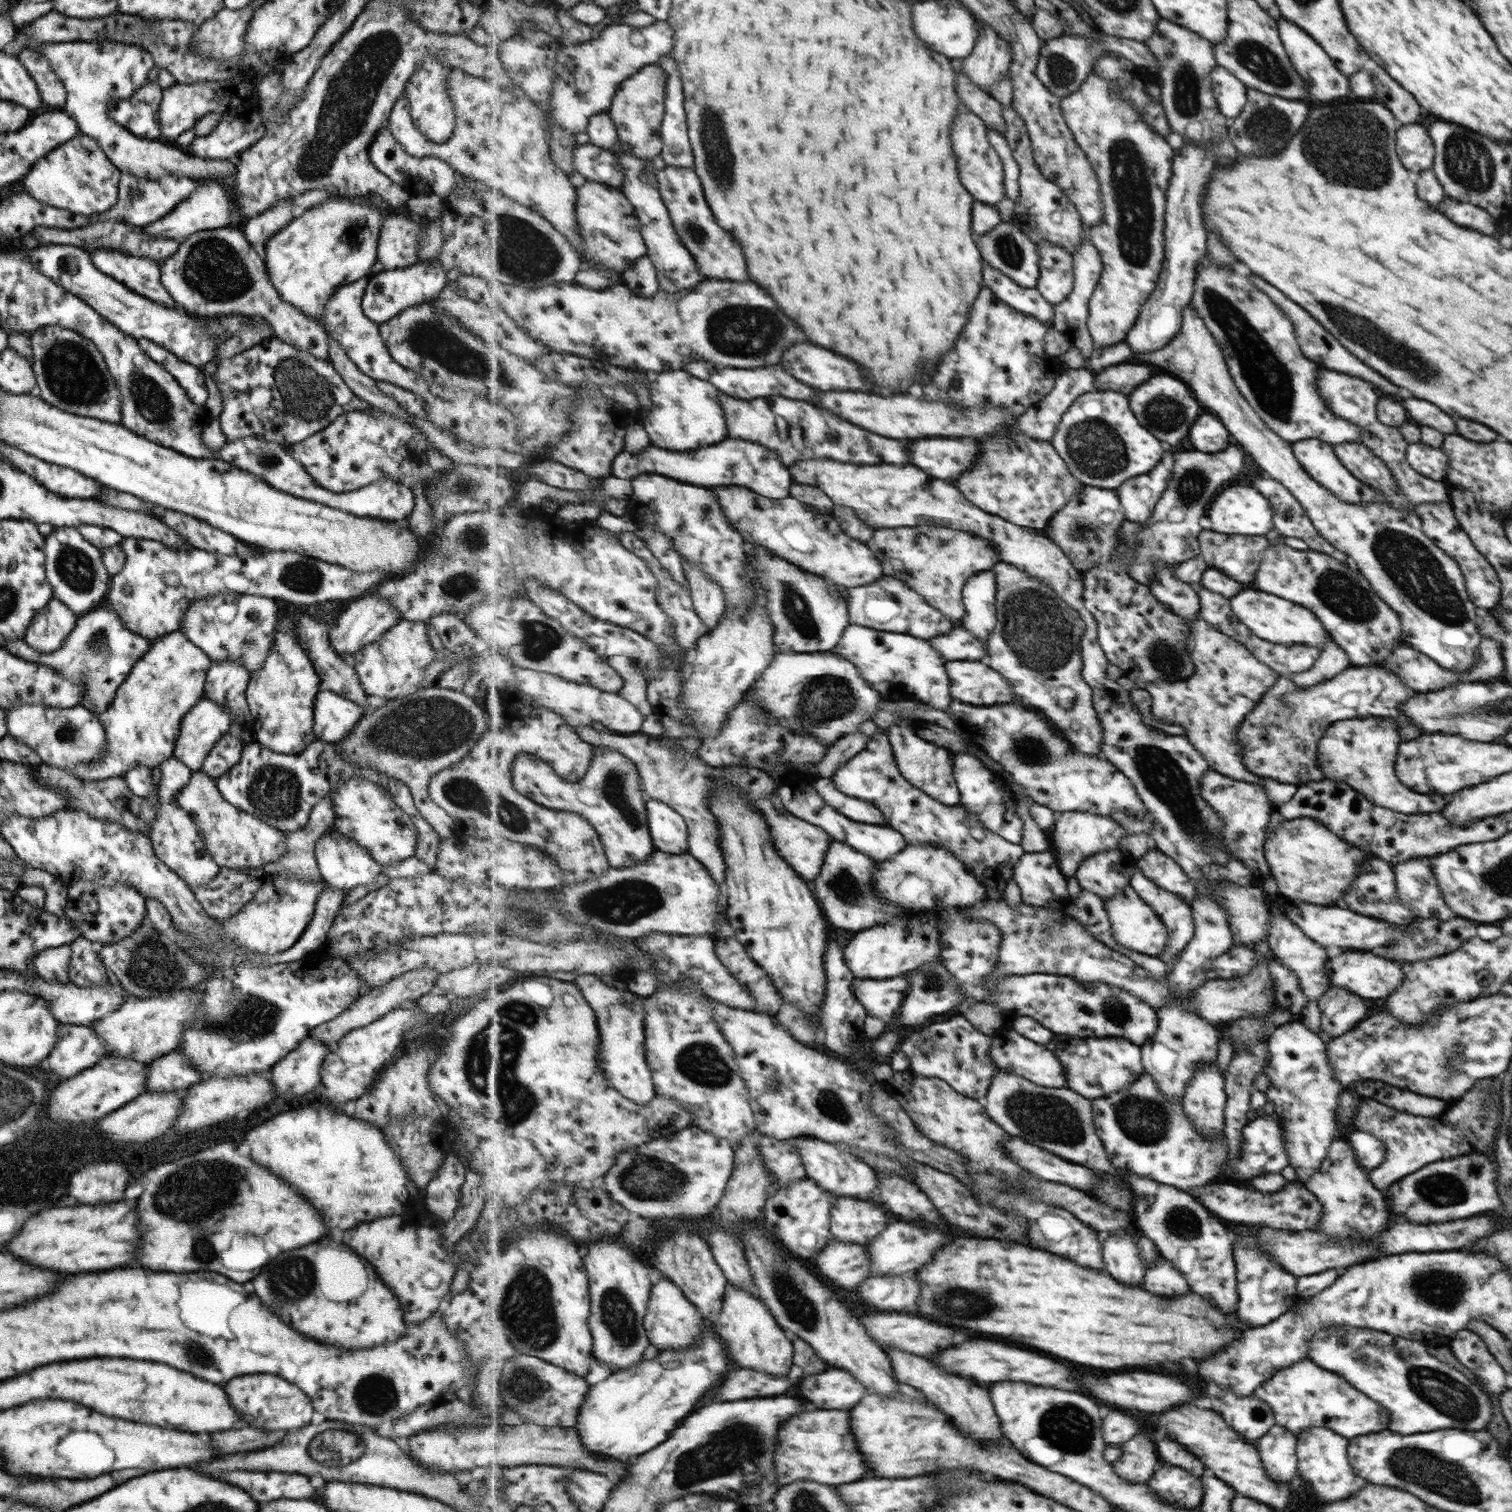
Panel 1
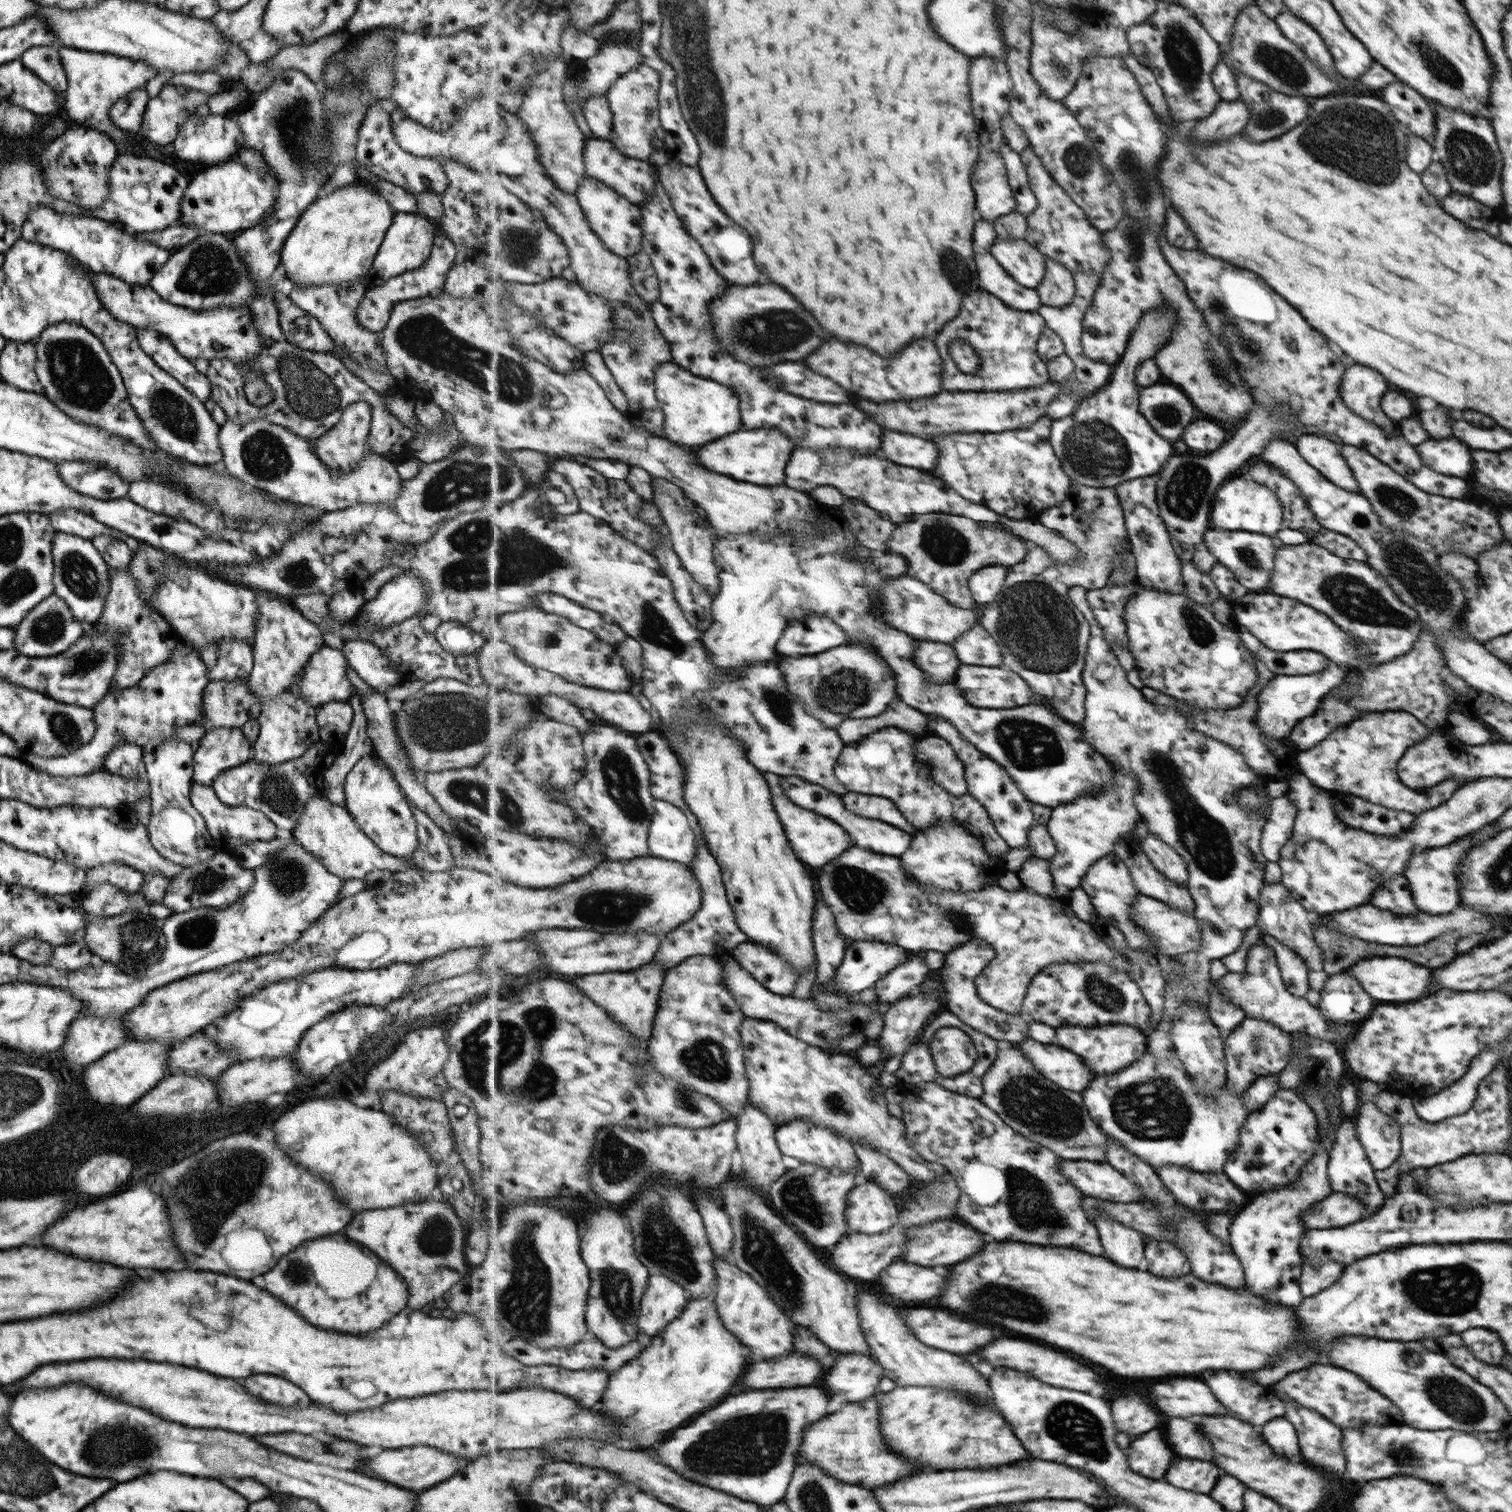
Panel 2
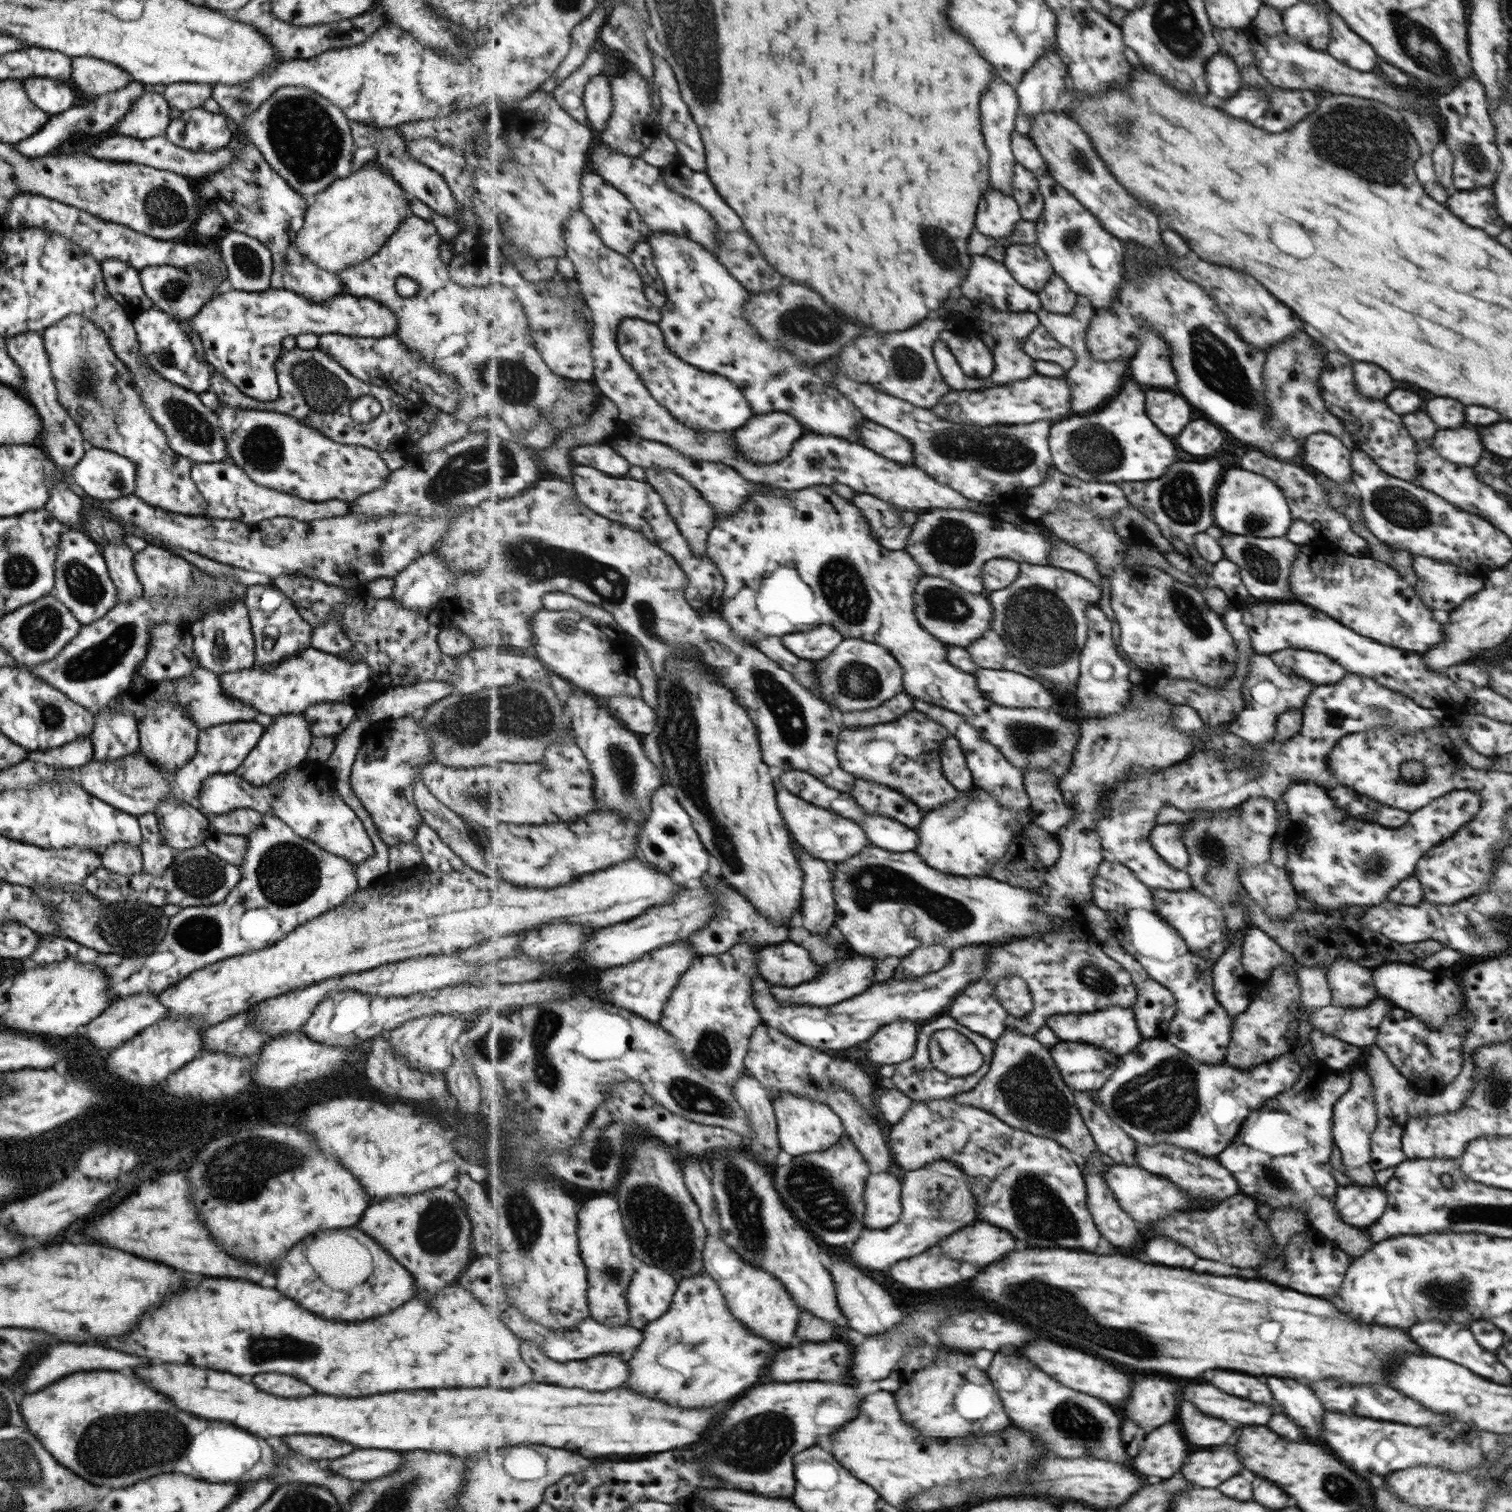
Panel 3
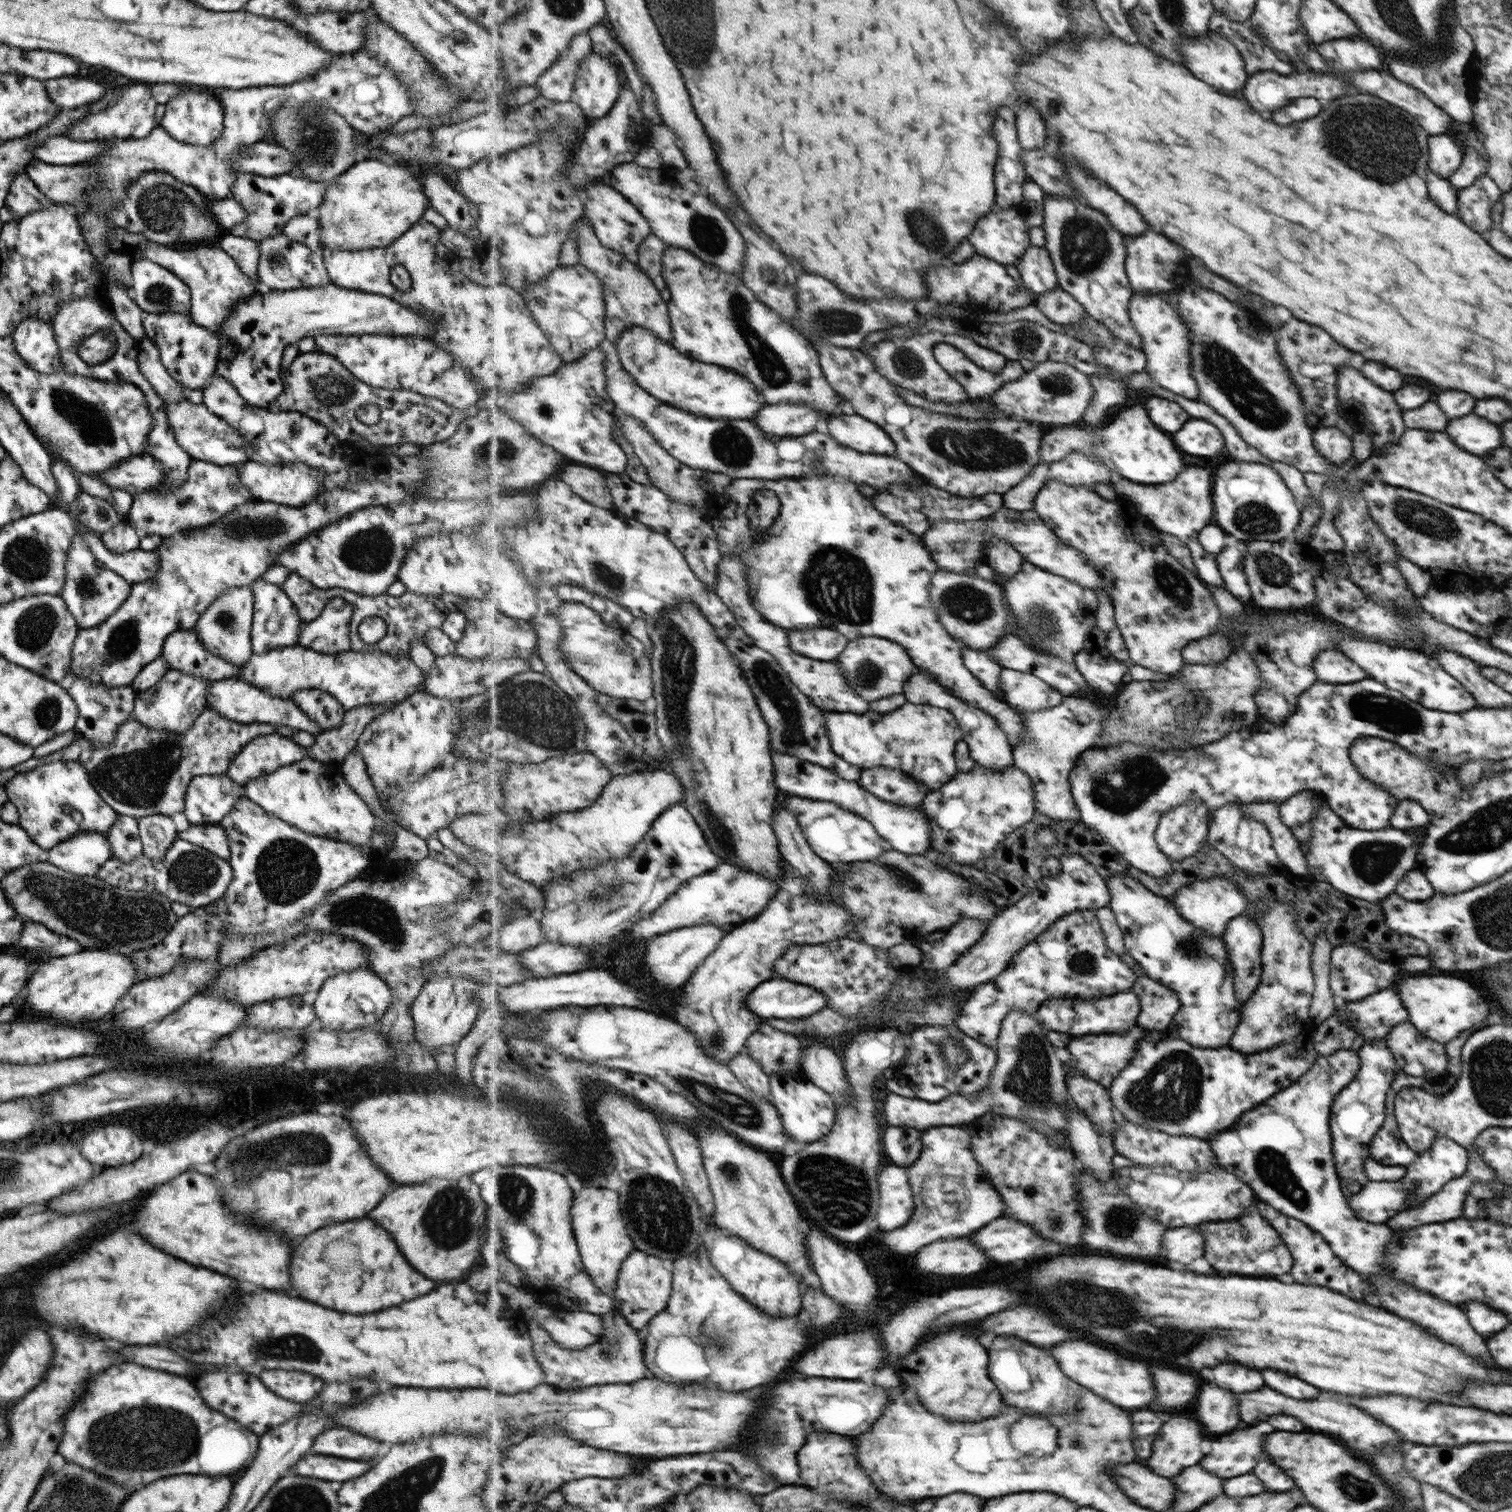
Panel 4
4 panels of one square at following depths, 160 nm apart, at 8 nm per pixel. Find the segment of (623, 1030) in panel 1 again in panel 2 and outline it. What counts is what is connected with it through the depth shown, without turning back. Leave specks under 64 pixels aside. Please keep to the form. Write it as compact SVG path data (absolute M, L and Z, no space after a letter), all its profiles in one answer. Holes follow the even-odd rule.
M653 960L639 970L581 976L575 980L575 984L601 1008L607 1010L613 1019L619 1025L623 1025L627 1033L632 1034L636 1040L648 1040L656 1025L657 1013L660 1009L660 992L667 972L664 966Z

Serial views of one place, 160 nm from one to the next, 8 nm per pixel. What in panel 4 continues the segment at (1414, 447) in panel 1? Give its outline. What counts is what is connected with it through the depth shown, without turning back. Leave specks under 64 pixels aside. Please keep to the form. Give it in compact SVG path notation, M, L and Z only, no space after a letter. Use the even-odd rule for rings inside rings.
M1475 414L1449 420L1445 426L1445 434L1461 450L1479 457L1502 447L1499 428Z

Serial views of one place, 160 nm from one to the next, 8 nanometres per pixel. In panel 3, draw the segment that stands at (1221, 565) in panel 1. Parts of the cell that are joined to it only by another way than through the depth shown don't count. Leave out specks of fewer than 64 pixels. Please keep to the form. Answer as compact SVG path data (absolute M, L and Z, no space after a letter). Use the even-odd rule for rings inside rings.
M1220 535L1219 545L1225 559L1240 568L1240 579L1251 600L1273 602L1293 601L1292 590L1288 585L1290 564L1300 546L1281 538L1255 538L1247 536Z

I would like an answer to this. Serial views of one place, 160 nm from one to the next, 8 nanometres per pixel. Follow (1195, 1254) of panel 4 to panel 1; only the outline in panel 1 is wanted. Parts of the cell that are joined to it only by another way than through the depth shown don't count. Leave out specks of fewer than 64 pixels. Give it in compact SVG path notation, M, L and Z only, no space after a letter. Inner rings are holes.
M1158 1254L1159 1260L1155 1260L1153 1268L1147 1270L1145 1286L1149 1292L1161 1296L1161 1298L1175 1298L1189 1292L1189 1286L1185 1284L1183 1276L1175 1270L1175 1266Z

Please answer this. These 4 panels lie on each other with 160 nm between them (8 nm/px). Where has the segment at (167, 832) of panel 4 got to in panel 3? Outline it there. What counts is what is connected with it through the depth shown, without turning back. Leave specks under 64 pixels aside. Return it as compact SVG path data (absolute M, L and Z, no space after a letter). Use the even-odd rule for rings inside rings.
M146 812L136 817L141 833L138 846L142 856L142 870L151 877L161 877L172 863L172 848L164 843L154 813Z

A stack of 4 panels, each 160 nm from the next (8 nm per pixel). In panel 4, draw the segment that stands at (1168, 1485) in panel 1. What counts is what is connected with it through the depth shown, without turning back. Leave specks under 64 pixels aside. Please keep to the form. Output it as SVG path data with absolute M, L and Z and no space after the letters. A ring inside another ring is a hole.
M1227 1434L1211 1442L1211 1450L1200 1458L1202 1466L1209 1474L1219 1478L1233 1478L1247 1474L1261 1460L1263 1434Z

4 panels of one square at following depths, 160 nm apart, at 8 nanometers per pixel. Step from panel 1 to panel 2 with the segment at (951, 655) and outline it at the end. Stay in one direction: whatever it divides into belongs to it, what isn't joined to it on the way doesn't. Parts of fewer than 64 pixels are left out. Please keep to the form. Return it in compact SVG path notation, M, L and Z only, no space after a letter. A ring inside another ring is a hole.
M981 624L975 625L952 645L962 664L1001 667L1005 662L1000 643Z

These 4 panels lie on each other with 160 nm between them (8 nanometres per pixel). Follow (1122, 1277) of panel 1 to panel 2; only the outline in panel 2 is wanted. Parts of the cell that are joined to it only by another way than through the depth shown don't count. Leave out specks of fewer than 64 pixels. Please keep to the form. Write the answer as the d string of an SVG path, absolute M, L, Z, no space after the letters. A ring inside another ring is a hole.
M1098 1214L1095 1220L1100 1230L1105 1257L1111 1258L1123 1268L1137 1268L1145 1258L1149 1240L1142 1232L1117 1222L1106 1214Z

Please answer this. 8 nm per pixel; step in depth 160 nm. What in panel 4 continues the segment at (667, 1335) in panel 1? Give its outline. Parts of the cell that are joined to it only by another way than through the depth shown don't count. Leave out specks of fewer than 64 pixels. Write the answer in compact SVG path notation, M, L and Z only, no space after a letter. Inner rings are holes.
M638 1248L628 1256L616 1286L616 1298L620 1312L628 1319L628 1323L633 1328L644 1333L652 1318L668 1308L668 1302L673 1292L673 1278L673 1268L668 1262L657 1258L657 1256L651 1256Z

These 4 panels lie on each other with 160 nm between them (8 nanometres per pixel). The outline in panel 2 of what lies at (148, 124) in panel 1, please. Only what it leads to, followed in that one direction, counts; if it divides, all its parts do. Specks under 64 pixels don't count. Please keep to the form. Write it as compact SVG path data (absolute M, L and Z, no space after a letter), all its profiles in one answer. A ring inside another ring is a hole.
M137 88L128 92L116 100L108 110L111 122L114 122L114 125L120 129L137 133L141 126L142 112L145 110L149 99L144 88Z

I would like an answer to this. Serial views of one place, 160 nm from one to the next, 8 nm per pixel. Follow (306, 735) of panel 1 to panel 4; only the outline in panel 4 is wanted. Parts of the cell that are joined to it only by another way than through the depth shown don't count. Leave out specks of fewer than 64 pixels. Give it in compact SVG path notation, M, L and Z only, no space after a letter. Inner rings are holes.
M260 577L250 584L253 597L252 623L250 626L251 650L255 654L263 654L269 649L283 648L295 645L302 623L293 603L281 590L280 585L265 582ZM277 732L258 736L232 758L224 774L229 780L245 785L262 774L305 758L307 752L307 748Z

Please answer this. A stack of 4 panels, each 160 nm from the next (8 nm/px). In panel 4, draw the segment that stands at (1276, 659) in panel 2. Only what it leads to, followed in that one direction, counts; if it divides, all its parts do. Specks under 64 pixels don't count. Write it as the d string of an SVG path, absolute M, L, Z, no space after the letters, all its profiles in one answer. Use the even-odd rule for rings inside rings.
M1335 650L1319 651L1312 660L1312 669L1318 682L1339 685L1369 679L1368 674Z

